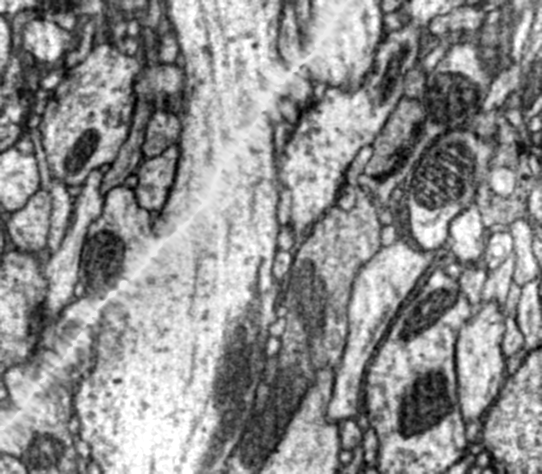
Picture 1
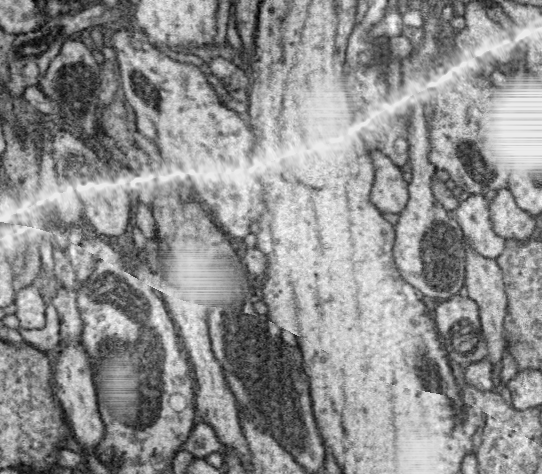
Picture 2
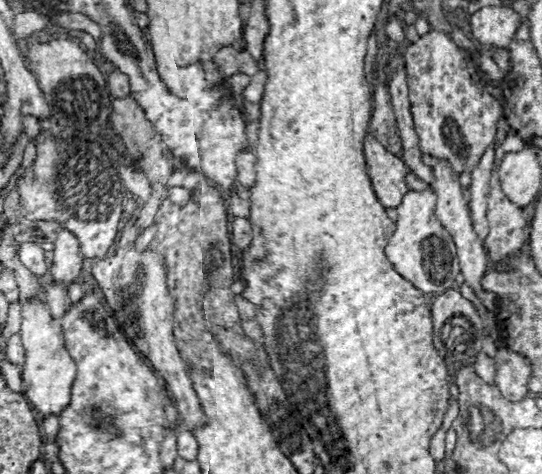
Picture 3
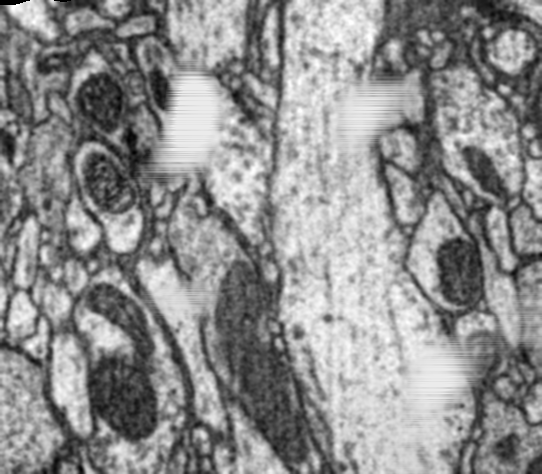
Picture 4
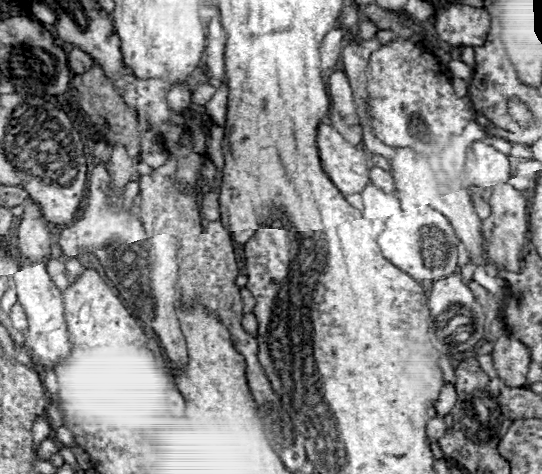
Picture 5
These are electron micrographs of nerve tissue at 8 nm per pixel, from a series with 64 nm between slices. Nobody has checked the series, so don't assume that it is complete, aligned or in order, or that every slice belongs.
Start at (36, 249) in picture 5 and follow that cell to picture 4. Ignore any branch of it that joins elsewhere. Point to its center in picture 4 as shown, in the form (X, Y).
(83, 232)

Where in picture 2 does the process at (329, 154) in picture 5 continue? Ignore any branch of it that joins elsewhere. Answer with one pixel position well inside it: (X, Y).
(390, 194)

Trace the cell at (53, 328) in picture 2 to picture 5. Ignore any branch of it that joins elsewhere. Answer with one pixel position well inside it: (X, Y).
(18, 315)

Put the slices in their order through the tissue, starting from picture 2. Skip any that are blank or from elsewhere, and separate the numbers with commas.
2, 4, 1, 3, 5

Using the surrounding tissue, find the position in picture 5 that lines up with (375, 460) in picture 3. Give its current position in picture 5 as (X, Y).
(369, 452)

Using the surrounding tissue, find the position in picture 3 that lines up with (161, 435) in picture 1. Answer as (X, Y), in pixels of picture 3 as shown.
(376, 413)

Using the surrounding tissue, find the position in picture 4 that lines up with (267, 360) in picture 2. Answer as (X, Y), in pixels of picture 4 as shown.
(262, 365)

